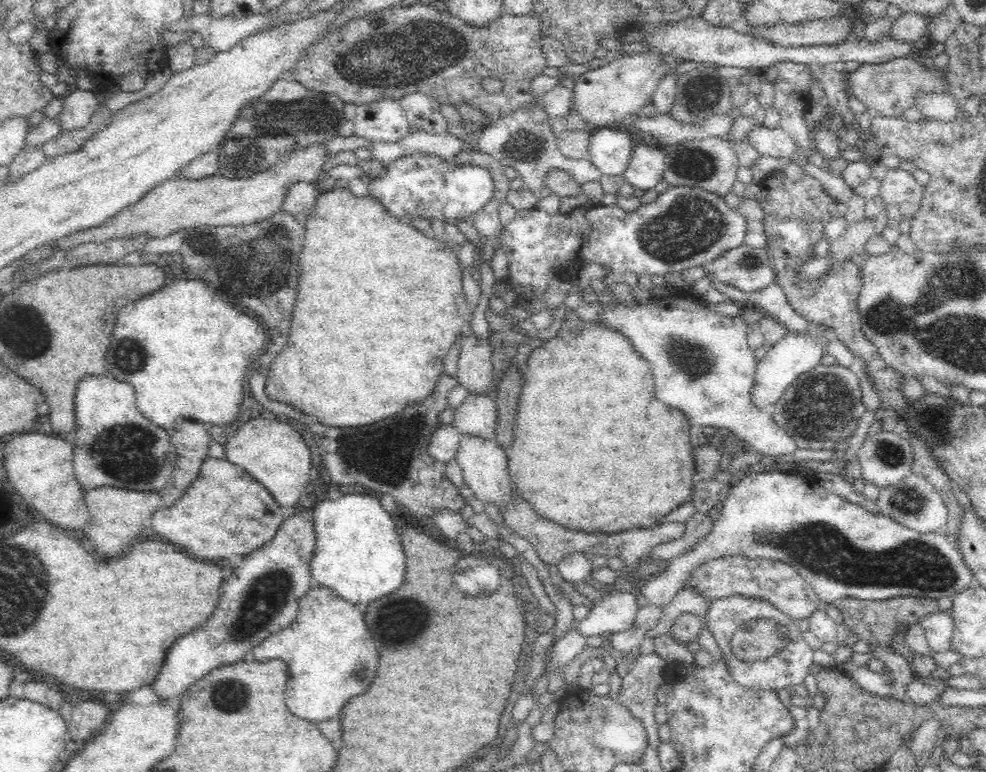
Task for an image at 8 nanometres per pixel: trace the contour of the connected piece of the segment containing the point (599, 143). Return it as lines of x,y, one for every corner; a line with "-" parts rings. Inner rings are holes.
622,125
596,128
589,136
588,158
602,175
622,175
634,138
635,134

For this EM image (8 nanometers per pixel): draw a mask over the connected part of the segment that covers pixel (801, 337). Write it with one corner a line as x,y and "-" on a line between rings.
810,325
807,331
787,331
781,340
772,344
767,351
762,351
759,364
752,386
752,401
756,406
764,408
775,404
781,394
791,386
800,376
808,370
816,368
821,364
822,358
826,355
826,348
836,333
830,326

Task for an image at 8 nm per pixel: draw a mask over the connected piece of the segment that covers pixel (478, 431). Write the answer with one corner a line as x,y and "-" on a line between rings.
470,391
464,402
454,409
453,427
460,434
480,435
493,438
496,433
498,409
494,397
488,392

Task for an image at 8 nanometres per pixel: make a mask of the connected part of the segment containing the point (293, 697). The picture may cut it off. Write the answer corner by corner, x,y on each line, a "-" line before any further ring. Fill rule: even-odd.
318,584
300,597
298,606
293,621
265,638
252,652
258,662
280,658
288,663
290,680
286,688
286,702
292,714
308,720
326,720
336,716
350,698
364,694
372,686
374,676
378,674
380,658
364,622
364,612
356,604
344,600
336,591

